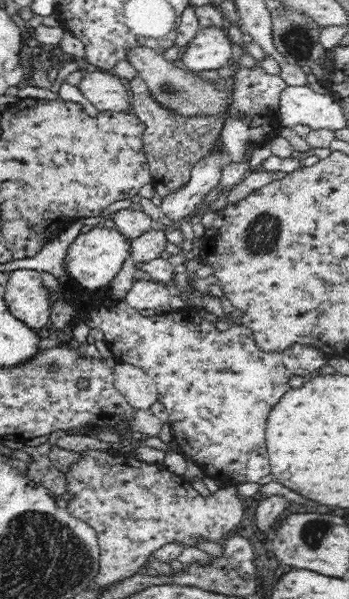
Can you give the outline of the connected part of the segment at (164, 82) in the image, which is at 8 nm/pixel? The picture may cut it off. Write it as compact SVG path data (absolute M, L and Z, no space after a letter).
M135 46L126 51L124 57L135 69L137 74L145 82L151 99L163 109L170 113L176 113L179 117L191 119L191 117L213 117L223 114L225 111L225 100L230 94L229 89L221 92L215 88L209 80L199 77L191 70L189 73L177 67L173 62L163 58L161 52L153 48Z

